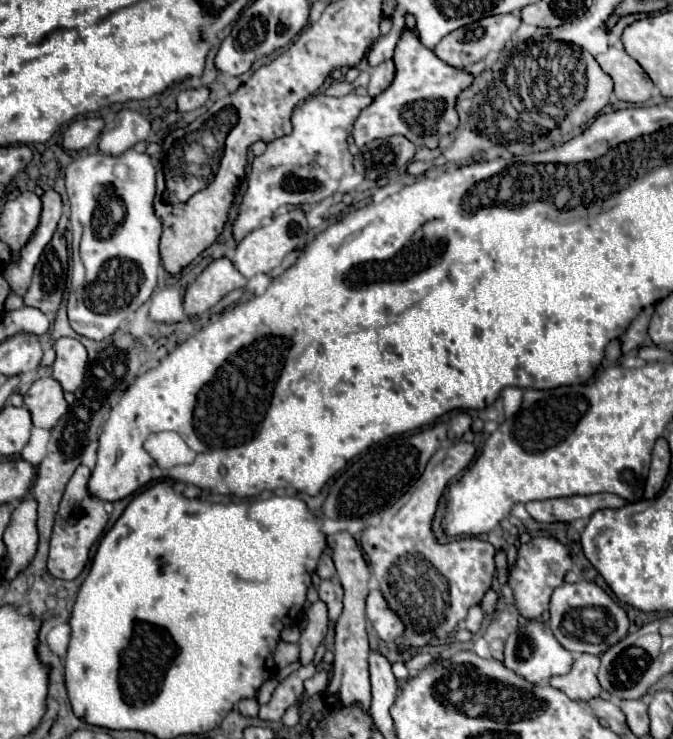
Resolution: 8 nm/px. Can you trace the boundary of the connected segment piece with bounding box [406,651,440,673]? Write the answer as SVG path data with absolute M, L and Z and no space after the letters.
M420 651L418 655L414 655L414 657L406 663L406 667L410 669L410 673L418 673L418 671L426 669L428 665L432 665L432 661L436 661L436 657L440 657L440 655L432 655L432 653Z

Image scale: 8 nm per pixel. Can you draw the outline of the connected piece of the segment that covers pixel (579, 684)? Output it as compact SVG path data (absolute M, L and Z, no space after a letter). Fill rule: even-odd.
M584 653L580 659L574 661L570 673L552 677L548 681L548 685L560 689L574 701L588 701L592 697L598 697L602 691L598 679L596 679L598 667L600 667L600 659L596 655Z

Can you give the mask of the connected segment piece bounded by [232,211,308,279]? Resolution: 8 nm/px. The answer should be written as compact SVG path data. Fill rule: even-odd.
M276 211L272 217L262 219L260 227L254 229L252 233L248 233L242 241L236 241L240 243L232 255L232 263L246 279L252 279L258 273L270 273L272 269L276 269L282 263L282 259L286 257L288 251L292 251L296 245L306 243L306 233L308 233L308 223L306 223L306 217L302 211L288 211L280 217Z

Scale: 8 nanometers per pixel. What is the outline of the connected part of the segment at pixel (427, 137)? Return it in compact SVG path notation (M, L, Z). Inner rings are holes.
M408 15L404 33L392 57L396 63L396 77L392 85L378 97L374 97L372 105L366 107L354 123L352 135L358 147L364 147L372 139L404 135L416 147L436 149L440 141L460 125L456 113L456 99L462 91L466 91L472 85L474 75L444 63L434 55L434 51L426 49L418 37L414 23L414 17Z

